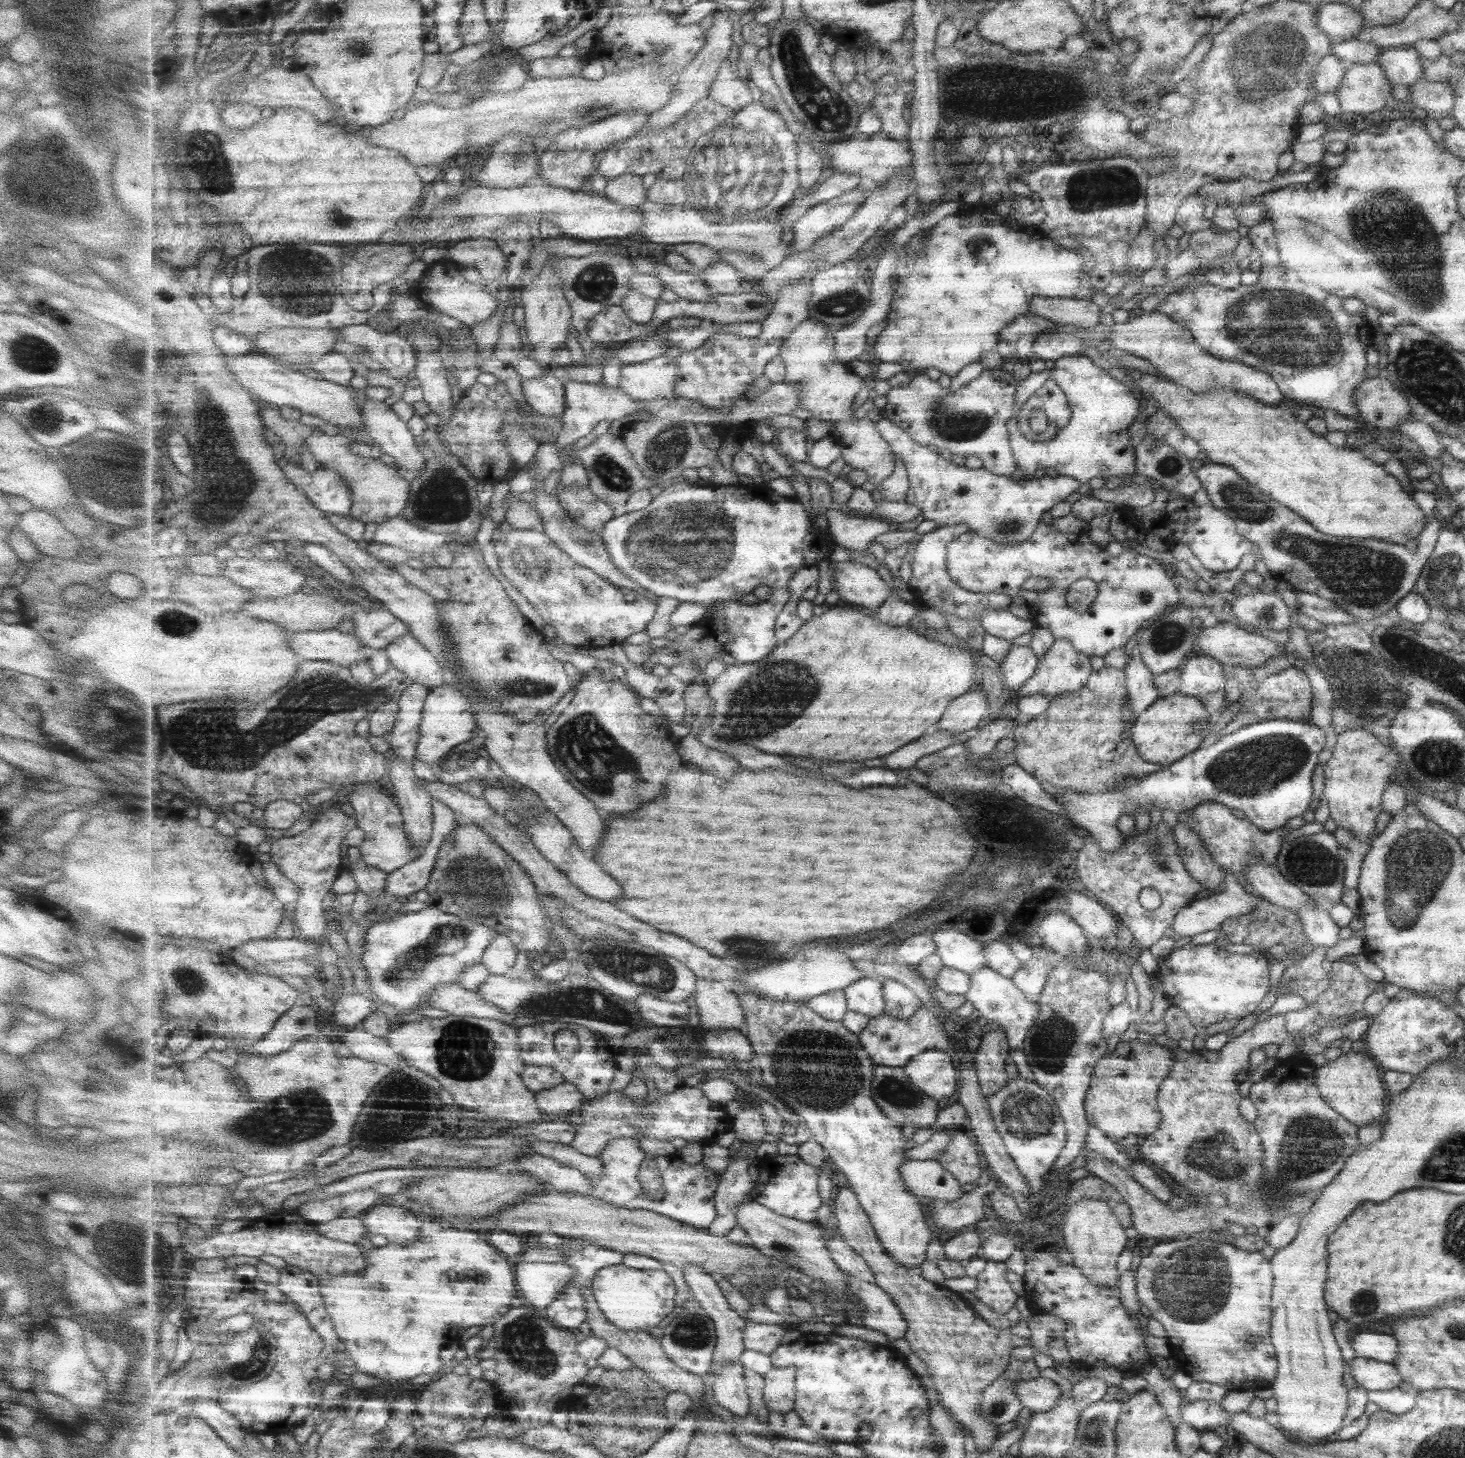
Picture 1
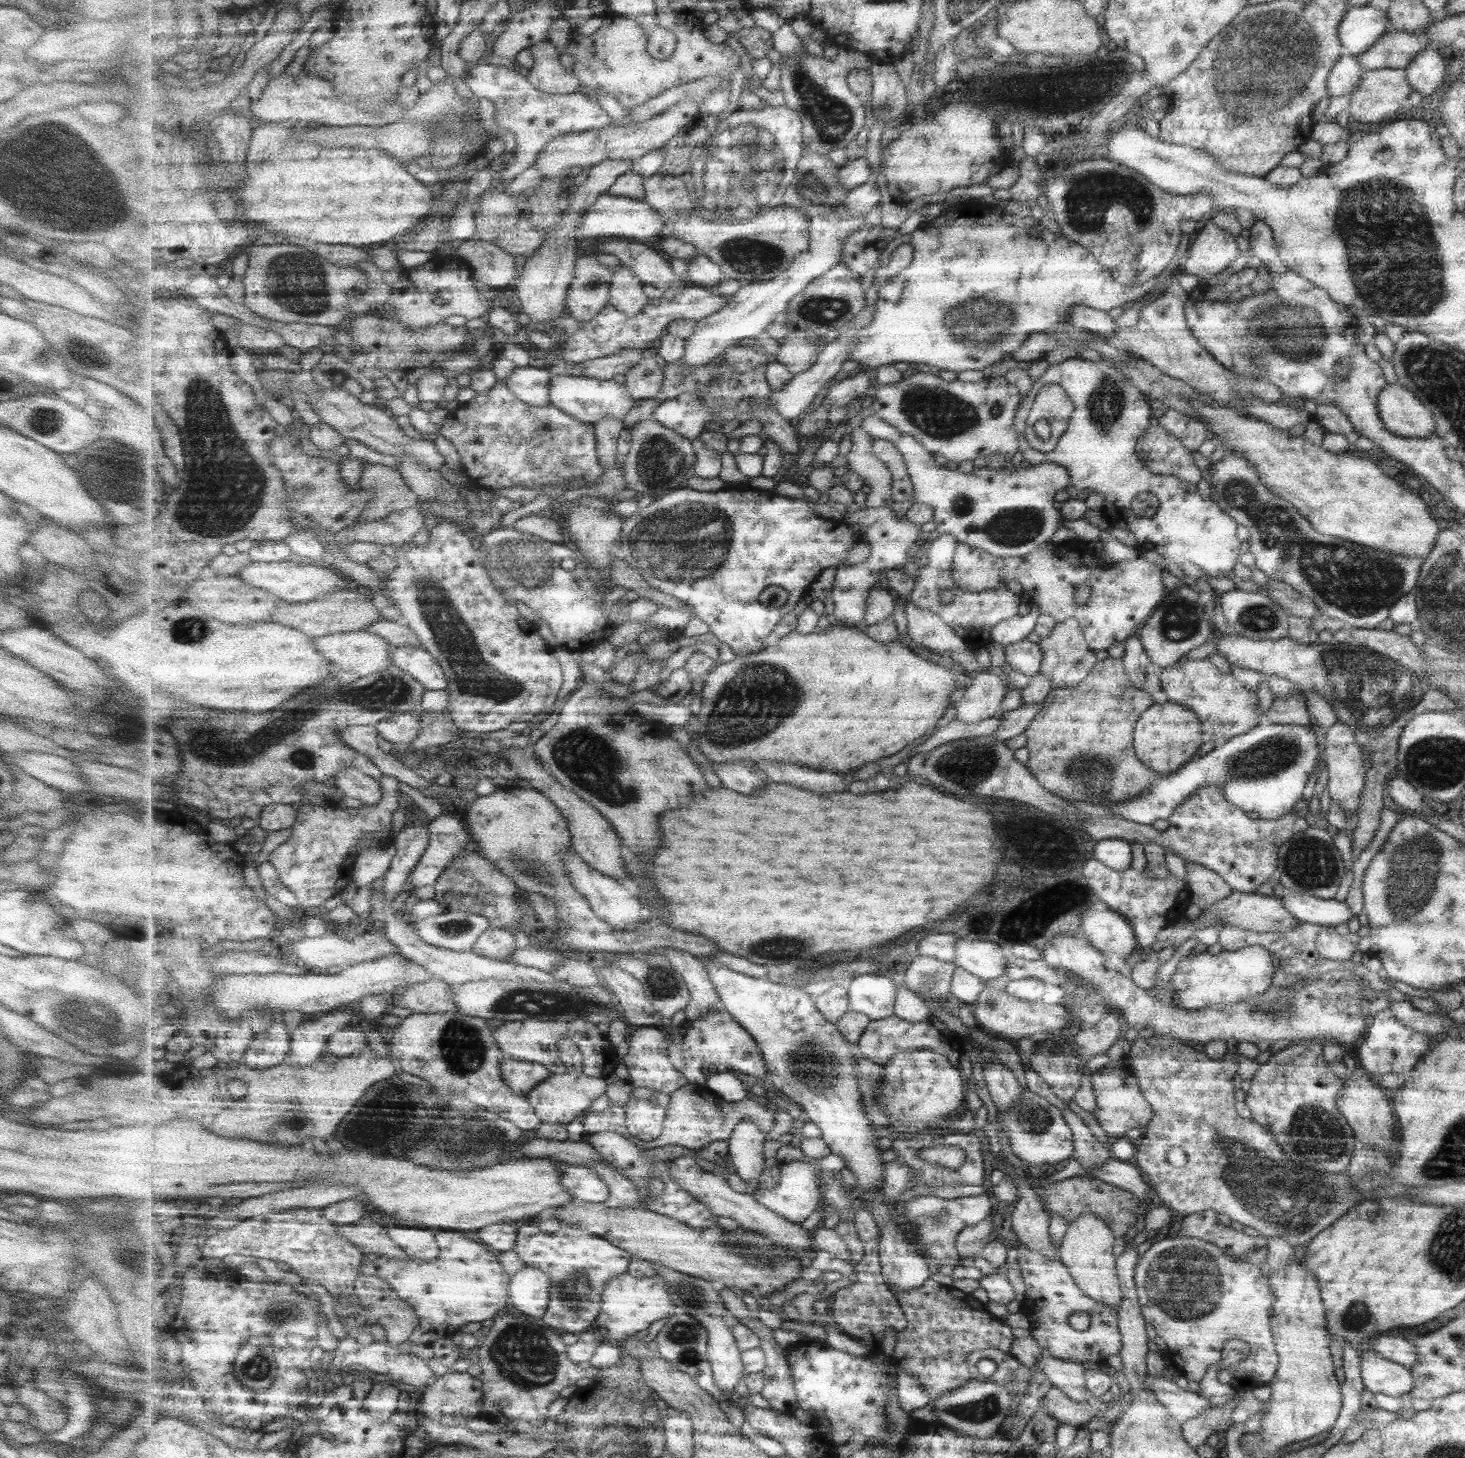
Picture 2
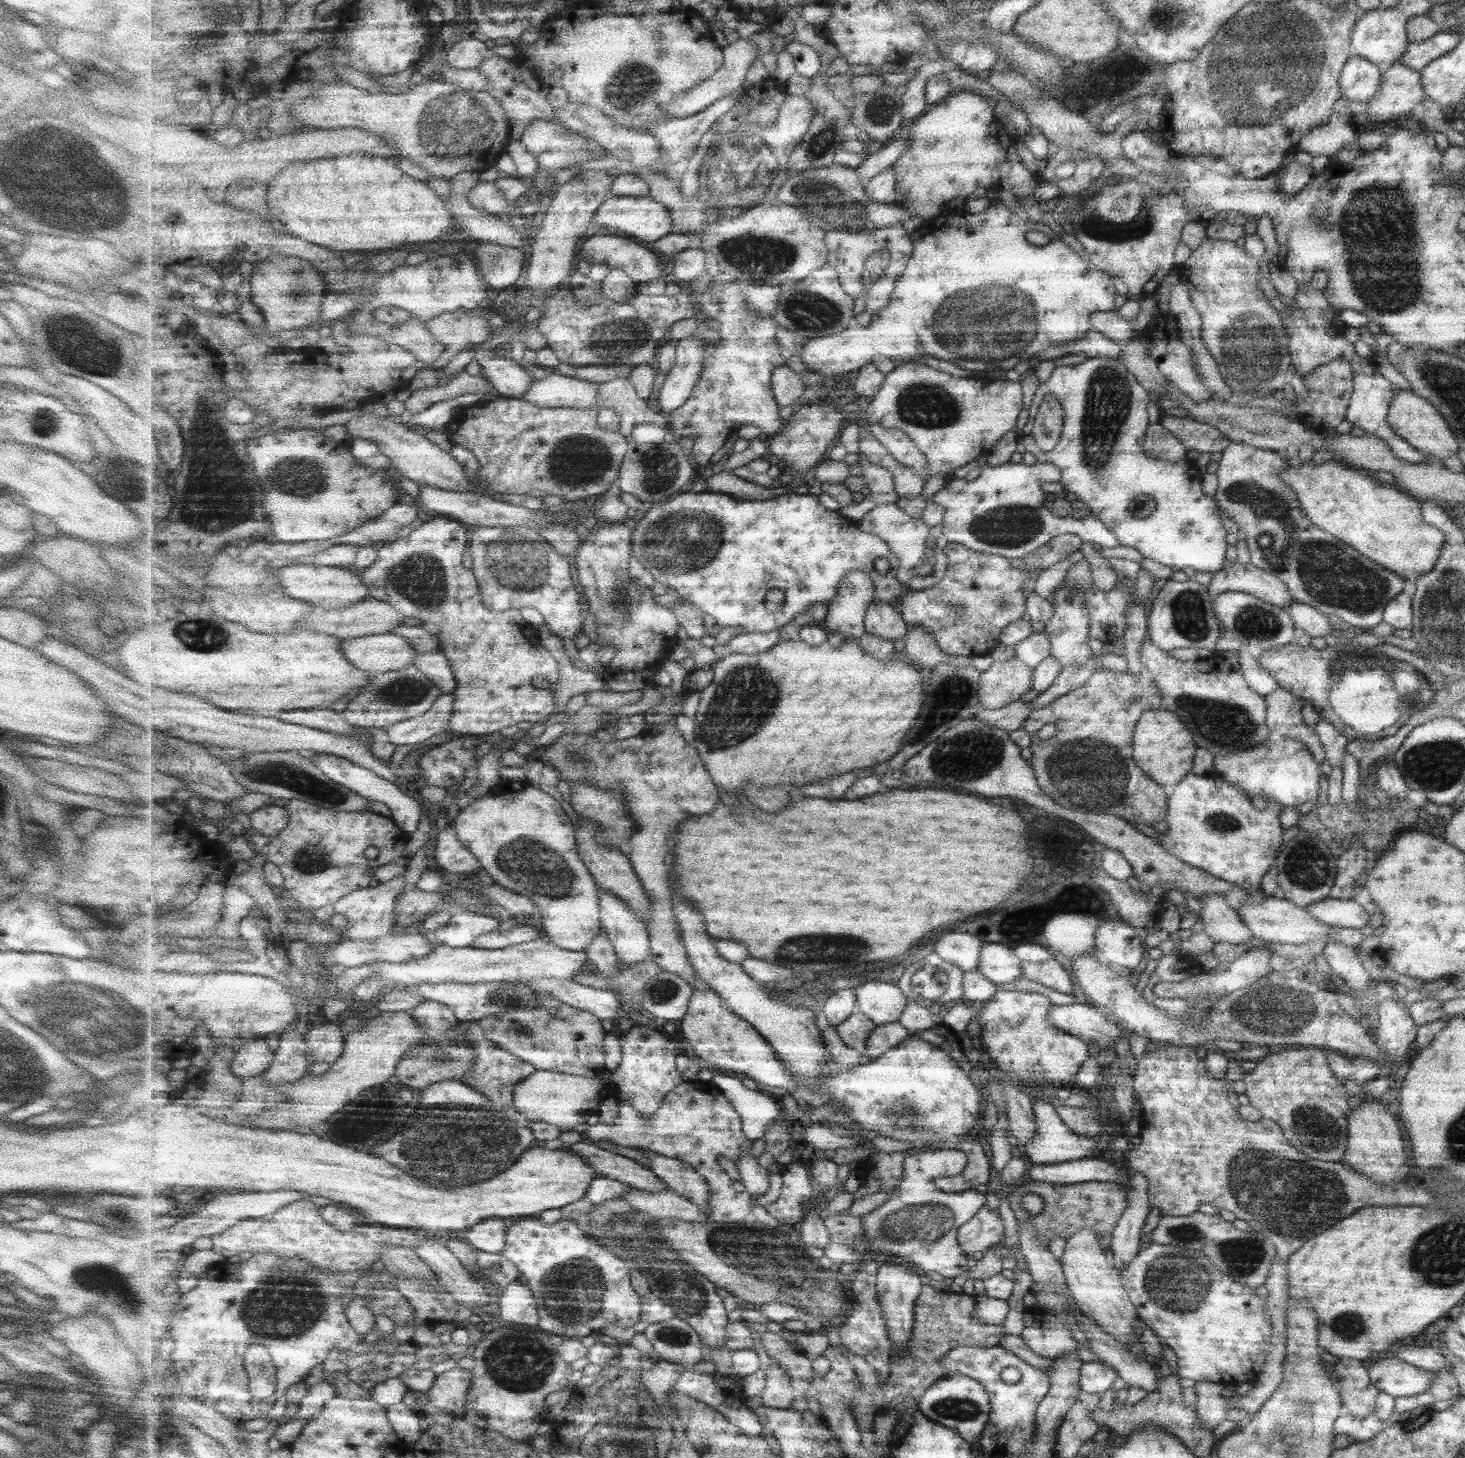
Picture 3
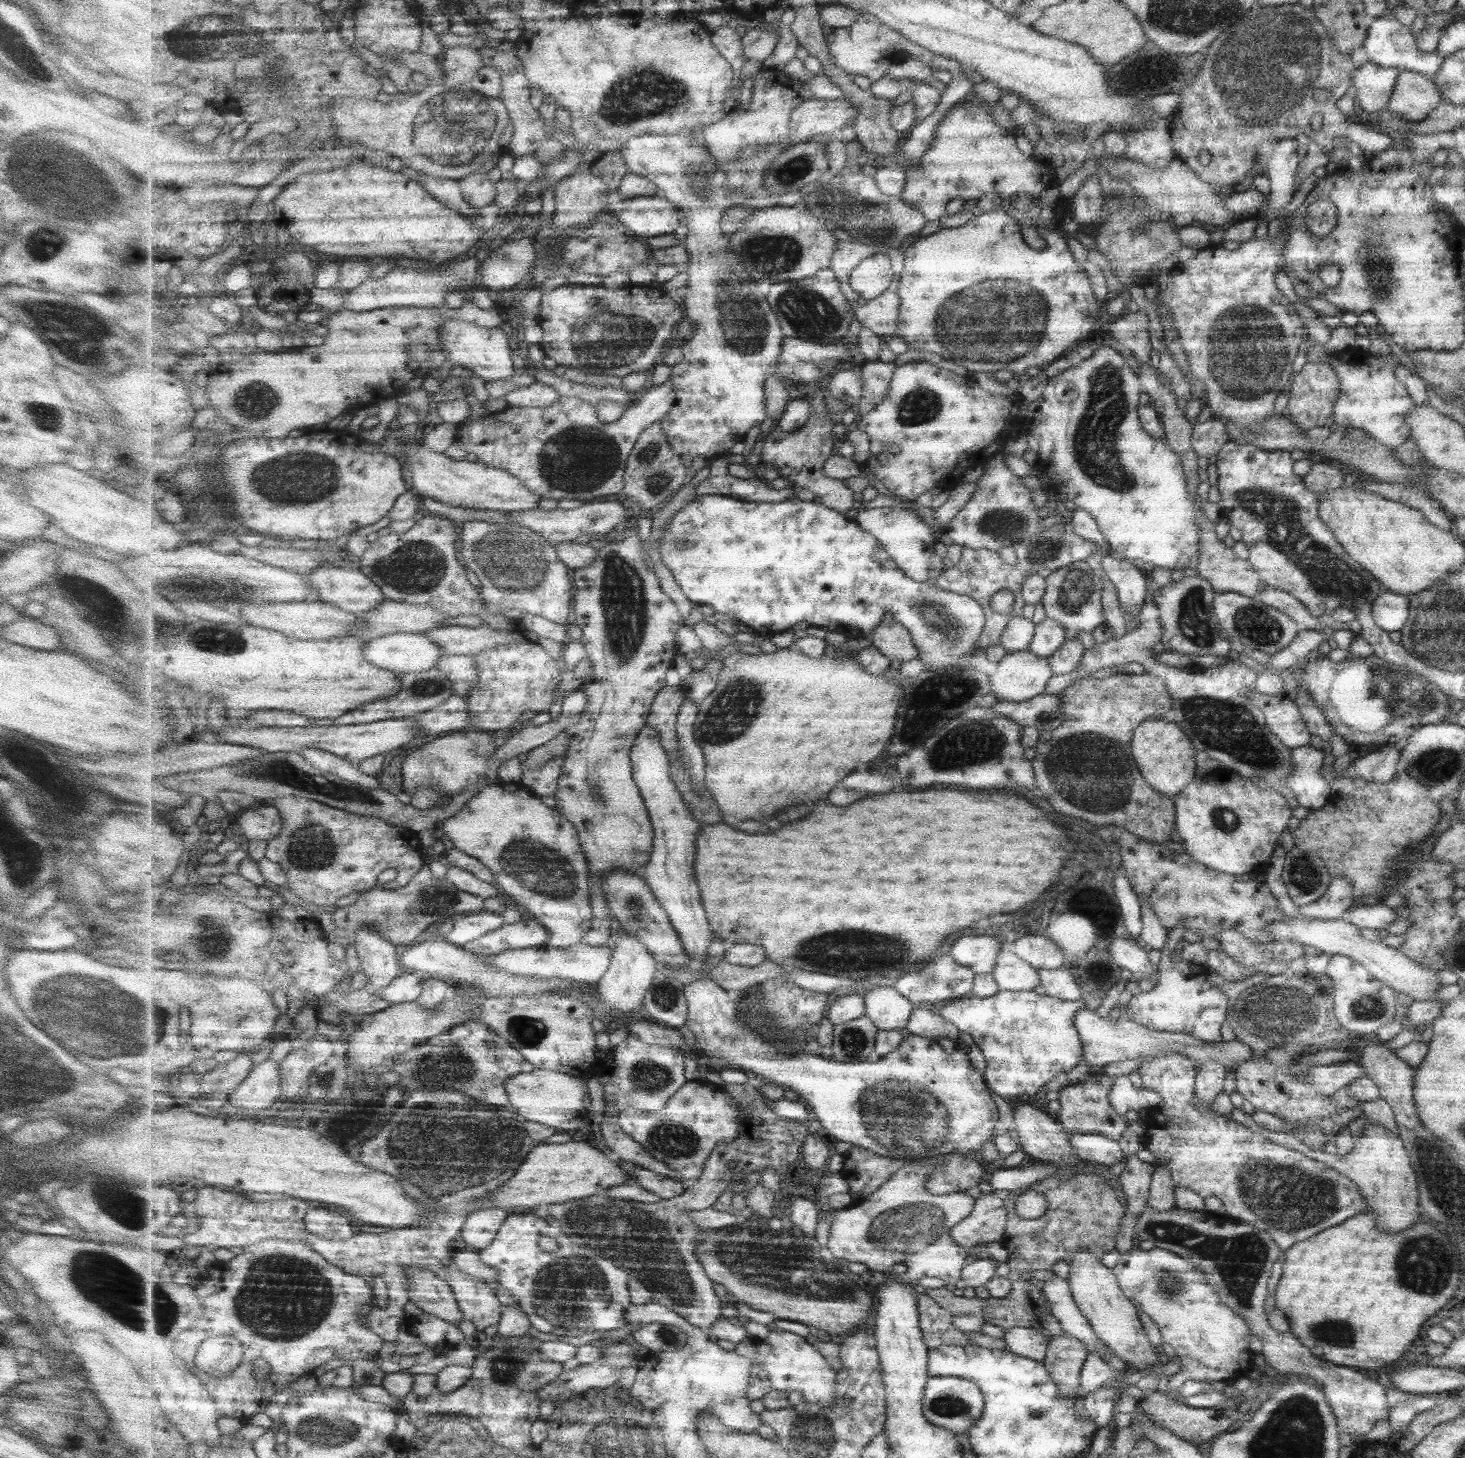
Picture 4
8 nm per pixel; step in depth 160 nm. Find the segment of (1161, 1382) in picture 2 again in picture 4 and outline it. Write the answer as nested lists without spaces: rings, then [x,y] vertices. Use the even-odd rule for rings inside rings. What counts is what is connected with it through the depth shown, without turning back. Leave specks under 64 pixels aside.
[[[1052,1276],[1045,1282],[1041,1291],[1047,1298],[1050,1315],[1055,1318],[1065,1335],[1082,1342],[1088,1350],[1088,1354],[1100,1356],[1103,1360],[1106,1360],[1105,1357],[1112,1356],[1108,1352],[1108,1348],[1105,1348],[1102,1342],[1095,1337],[1089,1323],[1081,1315],[1079,1308],[1071,1297],[1065,1279]]]

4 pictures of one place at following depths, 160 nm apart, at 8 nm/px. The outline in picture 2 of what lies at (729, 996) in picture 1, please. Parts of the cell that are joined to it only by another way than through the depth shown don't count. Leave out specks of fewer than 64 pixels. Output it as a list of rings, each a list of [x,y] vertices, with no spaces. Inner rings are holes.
[[[674,948],[659,950],[653,949],[651,951],[646,951],[645,953],[662,954],[671,963],[671,966],[674,966],[674,969],[683,977],[683,980],[686,982],[686,985],[690,990],[690,1001],[684,1008],[690,1021],[700,1019],[700,1016],[703,1013],[706,1013],[711,1009],[719,1009],[718,1006],[716,1006],[718,1003],[718,990],[715,990],[715,983],[709,976],[709,971],[706,969],[705,962],[703,962],[699,957],[685,951],[678,951]]]

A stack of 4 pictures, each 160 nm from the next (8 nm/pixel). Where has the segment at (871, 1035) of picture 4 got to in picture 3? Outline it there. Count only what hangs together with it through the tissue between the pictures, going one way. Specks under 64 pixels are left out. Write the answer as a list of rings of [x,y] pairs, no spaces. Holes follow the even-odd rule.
[[[854,1012],[845,1022],[838,1024],[836,1029],[847,1046],[858,1050],[863,1057],[863,1064],[872,1061],[867,1054],[867,1045],[871,1033],[878,1027],[868,1016]]]

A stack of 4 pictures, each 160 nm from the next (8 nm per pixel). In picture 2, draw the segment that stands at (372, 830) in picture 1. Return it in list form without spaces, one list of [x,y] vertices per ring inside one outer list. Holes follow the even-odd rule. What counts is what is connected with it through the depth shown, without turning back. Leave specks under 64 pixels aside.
[[[343,770],[335,780],[338,790],[348,799],[359,800],[363,807],[377,806],[383,799],[381,783],[359,770]],[[393,843],[384,844],[379,849],[366,849],[353,864],[353,881],[357,888],[369,886],[379,878],[384,878],[390,869],[397,850]]]

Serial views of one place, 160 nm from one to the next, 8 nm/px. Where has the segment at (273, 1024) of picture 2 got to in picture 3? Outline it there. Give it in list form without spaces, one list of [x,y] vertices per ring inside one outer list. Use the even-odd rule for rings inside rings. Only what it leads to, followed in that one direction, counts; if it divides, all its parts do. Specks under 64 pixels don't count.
[[[263,1036],[247,1039],[234,1053],[230,1064],[233,1075],[239,1078],[262,1075],[269,1068],[274,1052],[269,1050]]]

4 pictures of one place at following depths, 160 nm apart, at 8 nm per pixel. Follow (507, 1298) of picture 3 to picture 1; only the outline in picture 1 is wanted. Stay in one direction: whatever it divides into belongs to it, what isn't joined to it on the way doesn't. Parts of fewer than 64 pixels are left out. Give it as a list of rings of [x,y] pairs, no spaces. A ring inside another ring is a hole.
[[[519,1262],[515,1267],[519,1294],[541,1314],[563,1293],[575,1278],[567,1262]]]

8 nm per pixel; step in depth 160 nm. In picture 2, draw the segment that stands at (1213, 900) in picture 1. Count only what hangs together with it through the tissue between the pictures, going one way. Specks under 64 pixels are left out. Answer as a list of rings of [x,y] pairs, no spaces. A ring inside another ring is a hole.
[[[1232,890],[1229,896],[1215,903],[1215,905],[1211,905],[1209,909],[1201,911],[1196,920],[1187,920],[1186,924],[1173,927],[1169,942],[1183,942],[1190,938],[1190,934],[1193,934],[1195,930],[1199,930],[1199,927],[1207,926],[1233,926],[1241,930],[1256,932],[1257,934],[1263,934],[1264,932],[1274,932],[1275,934],[1286,933],[1287,930],[1295,927],[1298,921],[1281,906],[1281,902],[1279,901],[1275,896],[1270,897],[1258,895],[1257,893],[1245,894]]]

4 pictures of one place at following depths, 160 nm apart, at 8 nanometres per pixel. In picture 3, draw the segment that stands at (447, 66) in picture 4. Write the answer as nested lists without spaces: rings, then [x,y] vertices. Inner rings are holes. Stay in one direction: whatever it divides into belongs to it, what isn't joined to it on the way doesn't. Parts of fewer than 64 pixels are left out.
[[[461,37],[461,40],[448,50],[445,61],[449,66],[469,70],[479,68],[490,55],[491,49],[482,40],[475,37],[469,39]]]

